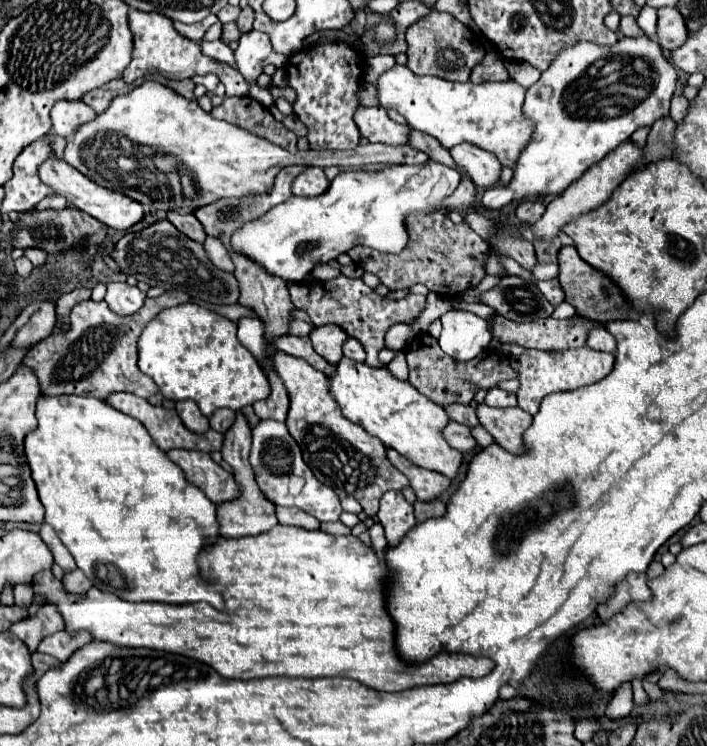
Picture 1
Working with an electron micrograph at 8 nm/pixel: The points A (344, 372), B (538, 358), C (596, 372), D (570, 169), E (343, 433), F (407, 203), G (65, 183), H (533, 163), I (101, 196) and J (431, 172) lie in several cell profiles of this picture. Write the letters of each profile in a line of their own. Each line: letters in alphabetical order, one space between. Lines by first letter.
A
B C
D H
E
F J
G I

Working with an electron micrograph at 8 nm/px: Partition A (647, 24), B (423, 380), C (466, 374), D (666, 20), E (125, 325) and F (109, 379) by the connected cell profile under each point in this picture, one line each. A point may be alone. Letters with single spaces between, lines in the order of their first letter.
A
B C
D
E F

